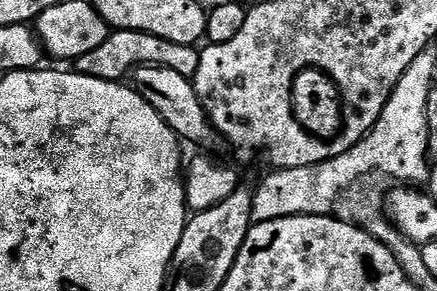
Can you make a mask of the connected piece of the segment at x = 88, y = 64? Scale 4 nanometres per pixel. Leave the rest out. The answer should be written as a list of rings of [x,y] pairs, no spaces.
[[[112,30],[107,39],[101,41],[101,45],[97,45],[97,49],[93,49],[93,53],[85,53],[85,57],[74,60],[73,67],[81,75],[119,81],[130,76],[135,68],[144,65],[177,69],[177,73],[194,77],[198,64],[199,51],[195,47],[173,45],[173,41],[165,41],[161,37],[153,37],[149,33]]]

